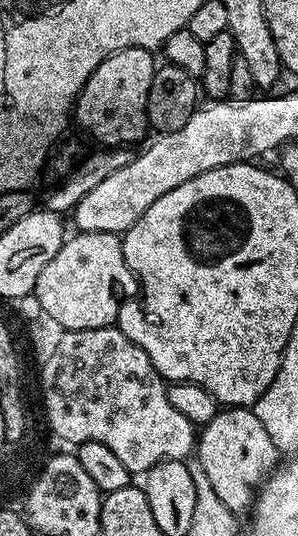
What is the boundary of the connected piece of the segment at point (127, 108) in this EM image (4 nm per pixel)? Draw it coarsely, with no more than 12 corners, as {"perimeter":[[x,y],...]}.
{"perimeter":[[149,48],[109,54],[79,93],[74,119],[100,145],[148,131],[157,67]]}

